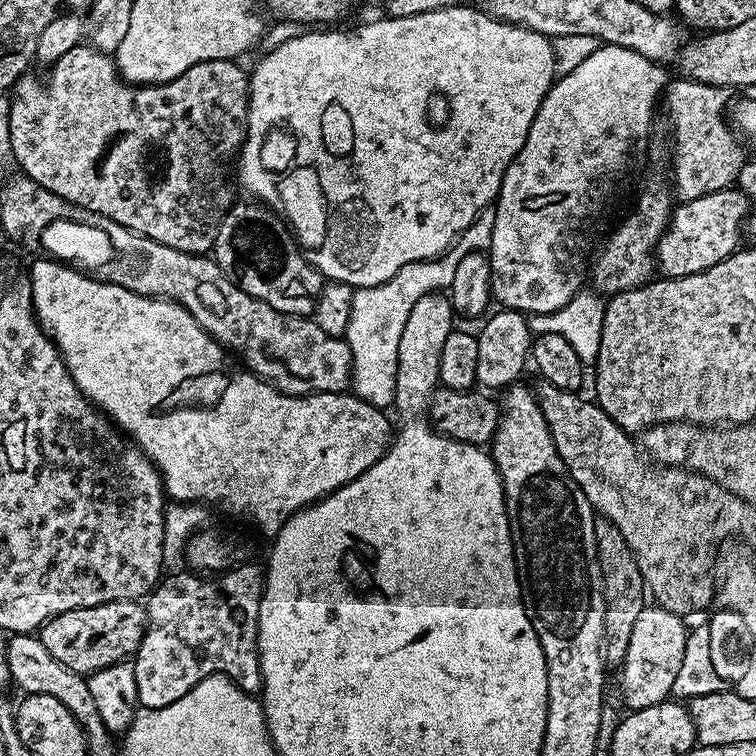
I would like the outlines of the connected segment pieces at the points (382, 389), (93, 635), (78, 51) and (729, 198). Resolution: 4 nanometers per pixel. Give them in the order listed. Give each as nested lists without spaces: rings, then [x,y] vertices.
[[[489,206],[483,208],[481,212],[476,215],[476,220],[473,224],[461,234],[460,239],[453,244],[443,256],[434,260],[419,260],[413,264],[402,266],[402,270],[398,270],[398,274],[394,274],[394,278],[390,278],[386,282],[382,282],[378,286],[370,286],[369,288],[357,288],[354,291],[354,302],[350,306],[350,326],[346,333],[348,342],[348,349],[352,351],[352,383],[350,385],[351,391],[360,399],[365,400],[367,404],[372,404],[381,410],[387,409],[387,404],[391,405],[396,399],[396,375],[398,374],[398,342],[402,339],[402,326],[406,326],[406,318],[410,318],[410,310],[414,310],[414,302],[418,302],[418,298],[422,298],[431,292],[440,292],[447,289],[454,282],[454,270],[458,270],[458,262],[462,262],[462,258],[471,252],[484,252],[492,247],[492,235],[494,234],[494,218],[496,217],[495,207]]]
[[[115,600],[93,608],[75,608],[52,616],[38,629],[38,639],[51,654],[70,670],[97,672],[119,660],[129,659],[139,648],[148,627],[145,605],[135,600]]]
[[[77,46],[66,54],[62,54],[62,58],[58,58],[55,64],[47,69],[48,81],[45,84],[38,77],[32,76],[33,74],[25,74],[16,81],[14,91],[10,96],[10,118],[8,119],[10,156],[16,159],[16,164],[20,167],[17,169],[23,175],[38,182],[38,186],[50,190],[50,194],[58,194],[58,198],[66,198],[66,202],[82,206],[94,214],[102,214],[151,240],[160,240],[164,244],[173,246],[182,242],[182,247],[186,252],[211,253],[214,242],[218,238],[218,226],[234,203],[234,197],[232,197],[234,180],[227,164],[231,165],[237,159],[239,150],[244,145],[244,131],[248,125],[250,76],[247,71],[243,72],[238,65],[236,60],[211,60],[190,66],[190,70],[186,70],[186,74],[165,84],[138,85],[128,83],[123,76],[117,73],[115,59],[109,53],[97,52],[91,46]]]
[[[723,188],[714,194],[677,203],[674,215],[658,245],[658,268],[665,277],[704,272],[737,251],[750,209],[749,197],[739,188]]]

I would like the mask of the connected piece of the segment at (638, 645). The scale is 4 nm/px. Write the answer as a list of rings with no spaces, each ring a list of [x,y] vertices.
[[[645,606],[642,614],[638,614],[634,622],[634,630],[630,630],[630,646],[626,646],[626,658],[622,662],[620,672],[620,688],[624,691],[624,700],[629,709],[649,708],[655,704],[663,704],[672,696],[674,678],[678,678],[678,670],[682,666],[682,656],[686,654],[686,642],[690,631],[689,625],[681,617],[670,614],[670,610],[659,606]]]

